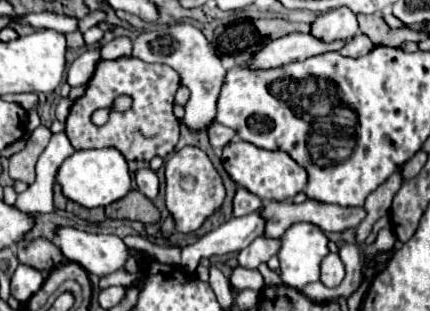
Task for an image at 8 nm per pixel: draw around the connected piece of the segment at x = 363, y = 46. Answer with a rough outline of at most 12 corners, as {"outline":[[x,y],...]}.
{"outline":[[357,33],[339,53],[361,57],[375,45],[367,35]]}

